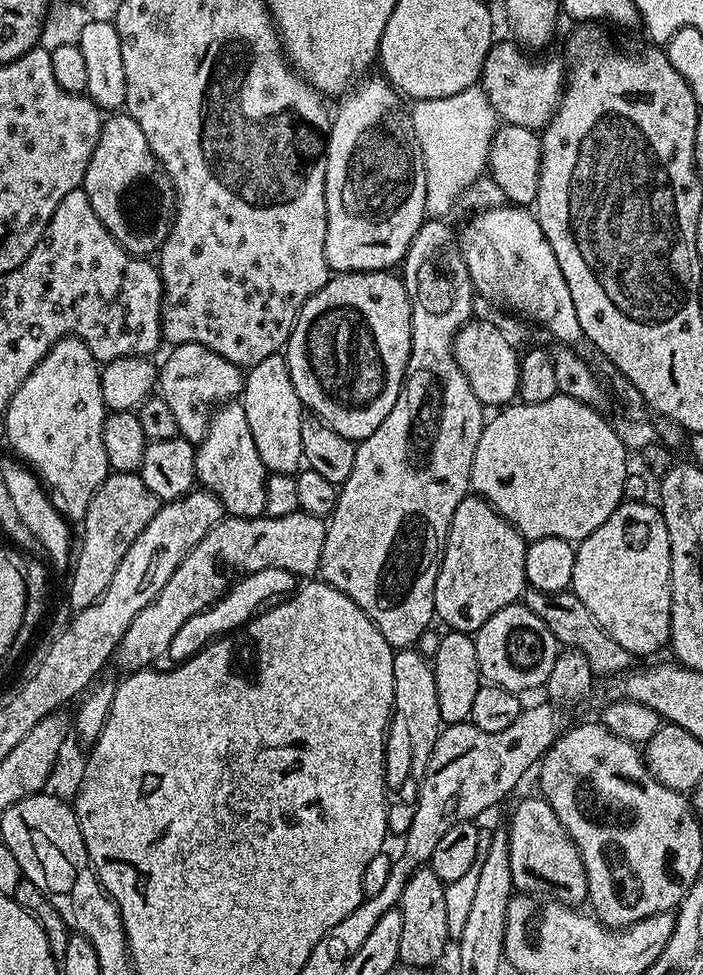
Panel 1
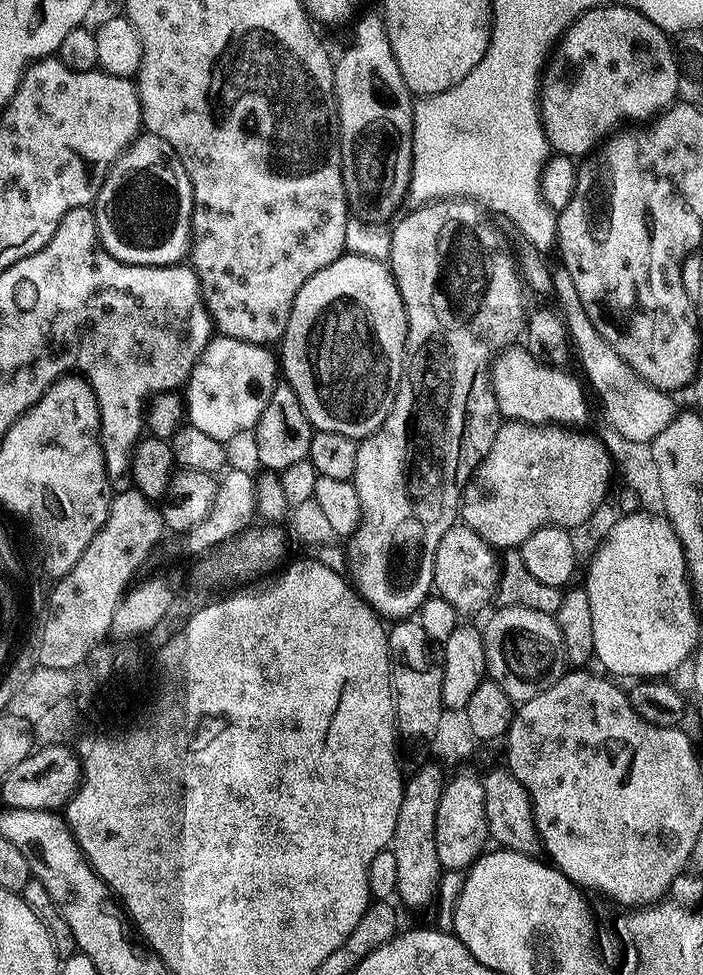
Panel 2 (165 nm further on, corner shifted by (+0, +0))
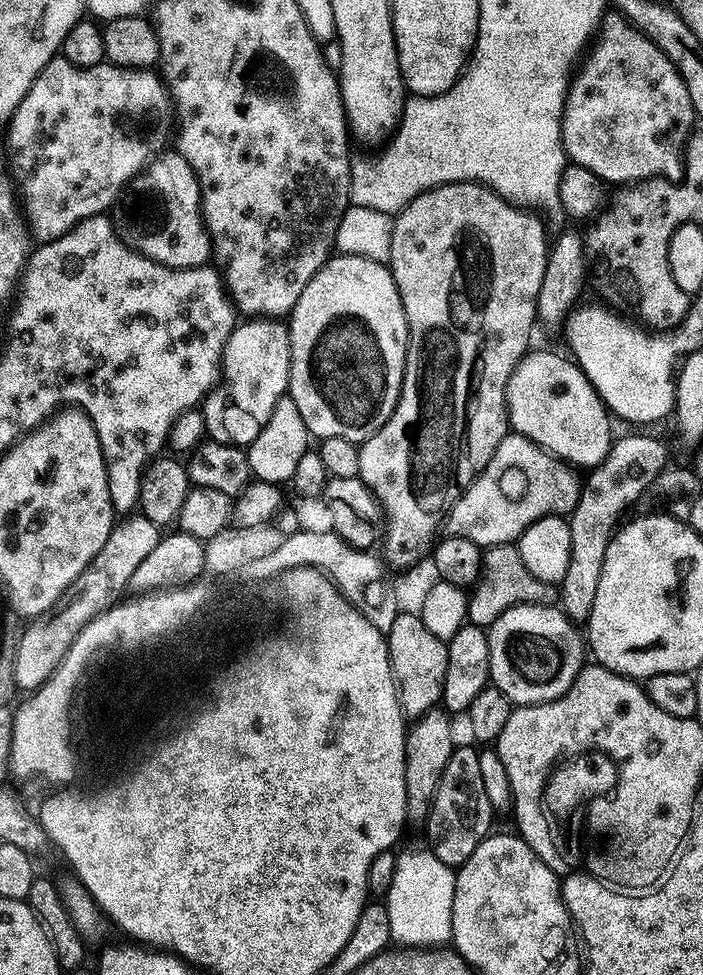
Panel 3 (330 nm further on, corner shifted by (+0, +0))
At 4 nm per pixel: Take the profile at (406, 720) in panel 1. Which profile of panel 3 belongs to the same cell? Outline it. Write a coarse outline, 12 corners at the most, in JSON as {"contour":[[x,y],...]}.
{"contour":[[397,611],[388,671],[405,717],[441,703],[448,646]]}

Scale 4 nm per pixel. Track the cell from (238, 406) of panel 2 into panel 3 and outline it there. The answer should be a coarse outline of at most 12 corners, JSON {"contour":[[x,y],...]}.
{"contour":[[283,319],[237,323],[205,433],[252,444],[288,391]]}

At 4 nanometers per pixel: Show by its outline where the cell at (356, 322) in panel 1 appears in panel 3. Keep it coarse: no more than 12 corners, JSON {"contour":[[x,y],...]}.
{"contour":[[333,255],[287,325],[309,433],[357,442],[398,402],[391,267]]}

